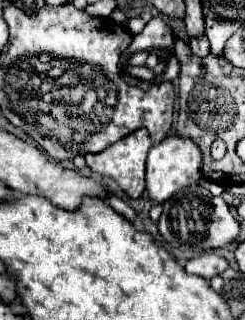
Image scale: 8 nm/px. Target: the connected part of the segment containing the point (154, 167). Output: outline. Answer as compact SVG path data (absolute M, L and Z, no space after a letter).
M167 136L163 142L155 144L149 150L147 158L147 194L153 204L163 204L169 200L177 190L191 186L195 180L201 178L201 150L189 140L179 136Z

